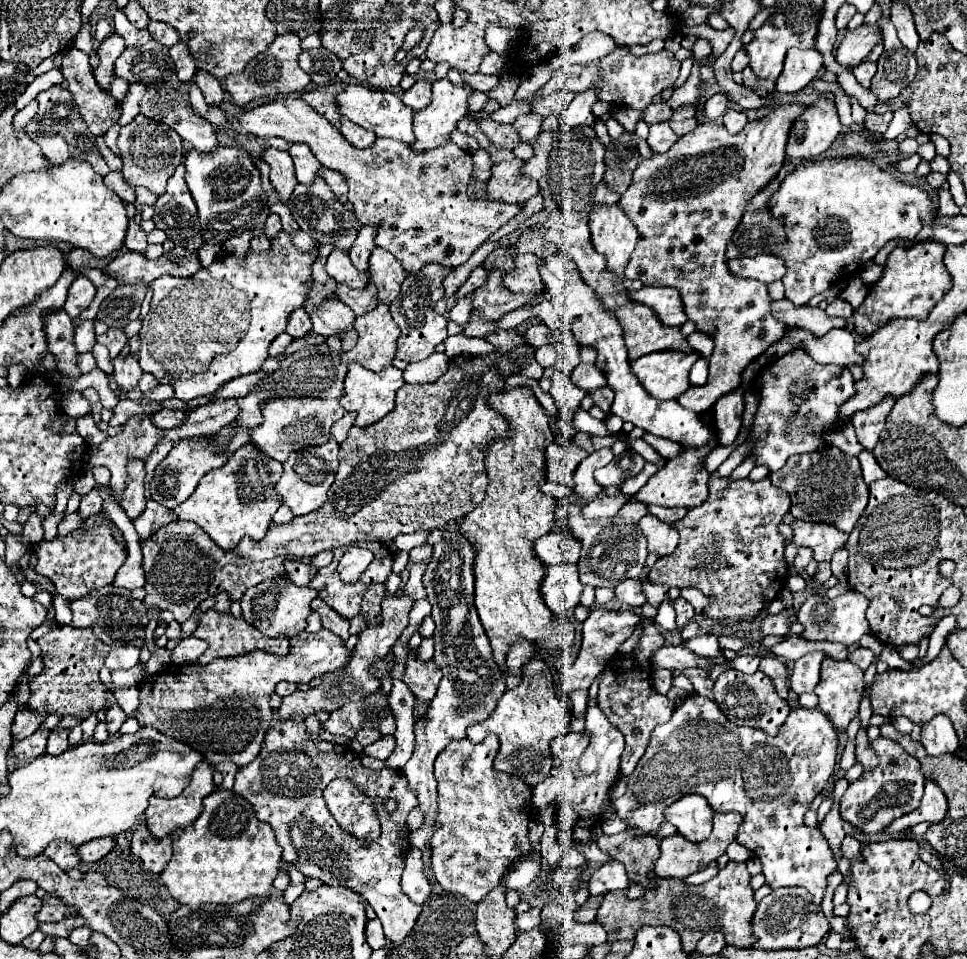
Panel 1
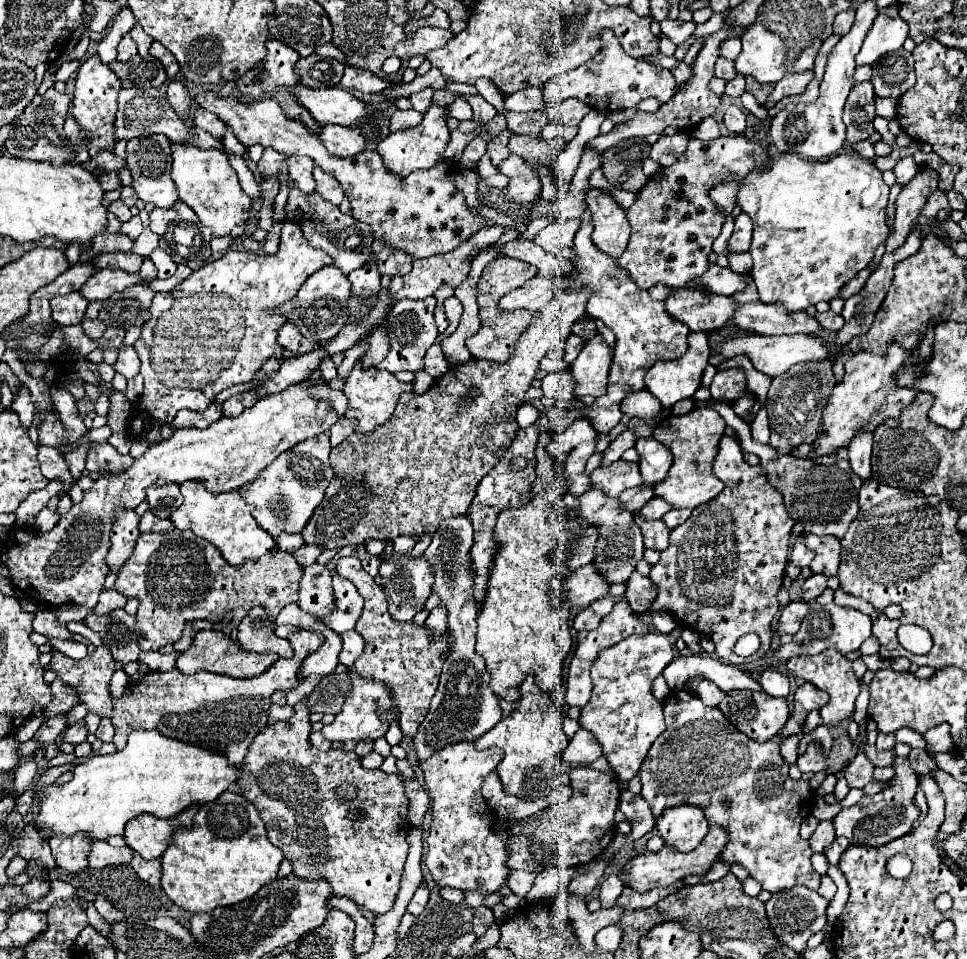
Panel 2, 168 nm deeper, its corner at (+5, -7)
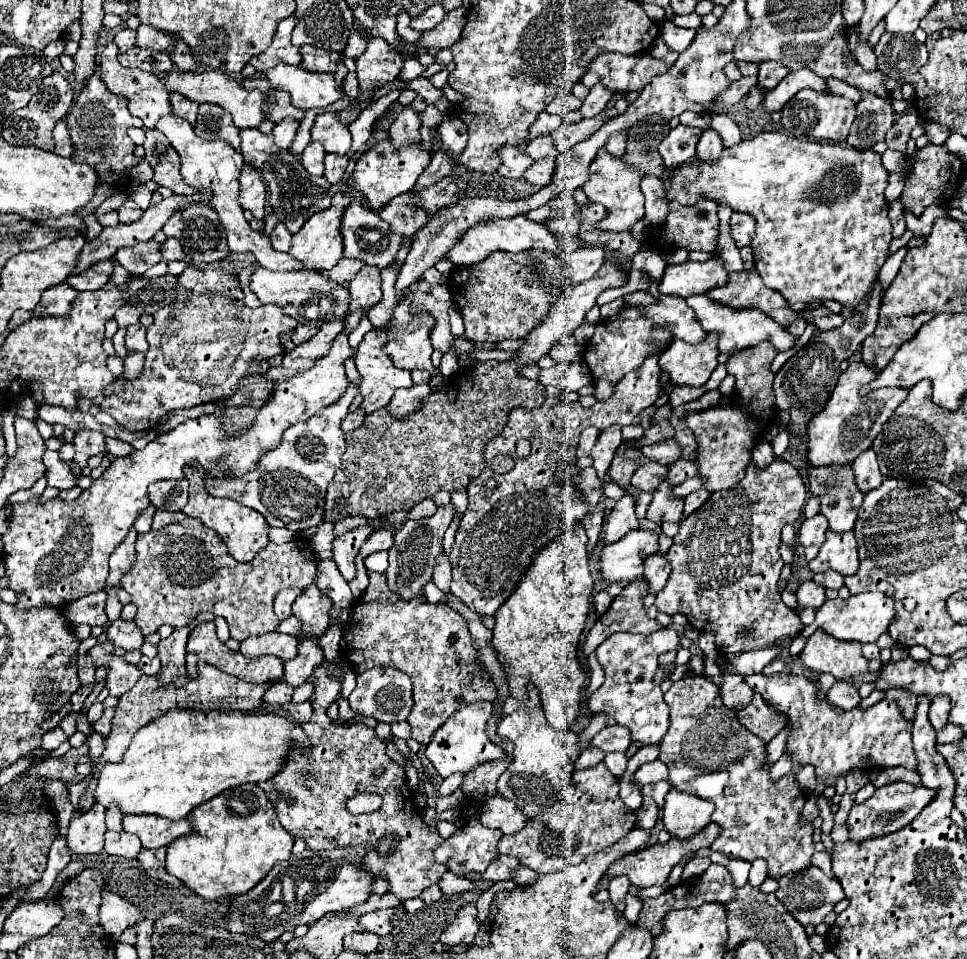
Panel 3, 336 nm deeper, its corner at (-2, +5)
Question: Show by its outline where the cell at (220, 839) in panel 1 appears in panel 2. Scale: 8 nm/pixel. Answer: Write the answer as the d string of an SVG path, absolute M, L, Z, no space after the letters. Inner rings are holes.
M224 792L216 802L200 806L194 818L194 828L176 834L174 844L162 854L162 890L176 906L188 912L212 912L218 906L232 906L254 896L266 882L276 878L282 860L282 850L268 840L264 822L252 802L244 796Z

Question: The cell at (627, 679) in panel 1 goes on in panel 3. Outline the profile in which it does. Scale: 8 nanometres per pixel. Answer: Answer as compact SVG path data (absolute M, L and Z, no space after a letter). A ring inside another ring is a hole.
M667 626L649 636L615 632L595 650L597 662L603 666L605 682L587 700L593 714L605 714L615 720L615 724L625 726L631 732L631 742L641 746L655 746L667 734L669 728L669 708L663 700L663 690L653 682L659 668L659 656L679 648L679 634L675 628Z

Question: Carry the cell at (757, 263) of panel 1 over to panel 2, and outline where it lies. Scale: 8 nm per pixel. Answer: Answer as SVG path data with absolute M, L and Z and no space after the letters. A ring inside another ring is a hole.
M712 264L702 276L698 276L694 280L694 284L698 288L706 288L712 294L724 294L724 296L732 296L740 290L746 288L746 276L744 274L736 274L730 268L722 268L718 264Z

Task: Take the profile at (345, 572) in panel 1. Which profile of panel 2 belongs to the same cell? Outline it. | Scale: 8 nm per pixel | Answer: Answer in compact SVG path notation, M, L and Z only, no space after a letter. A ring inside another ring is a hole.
M340 558L338 560L338 574L342 578L350 578L358 592L364 598L364 610L356 624L356 632L364 638L364 652L360 658L356 658L354 668L360 676L370 680L382 680L392 690L398 708L400 708L400 730L406 738L414 738L418 726L428 714L430 700L438 688L442 664L450 652L450 638L448 634L432 636L432 632L426 626L418 626L414 622L396 622L388 614L386 594L382 586L374 582L372 576L368 576L360 560L356 558Z

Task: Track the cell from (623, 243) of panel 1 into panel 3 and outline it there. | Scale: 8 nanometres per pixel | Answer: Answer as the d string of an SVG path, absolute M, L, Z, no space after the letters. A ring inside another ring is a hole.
M599 150L597 158L589 166L589 180L583 184L583 192L587 194L589 202L599 202L607 208L607 216L599 222L599 230L623 232L631 230L635 222L643 220L643 194L639 188L641 176L629 164L623 164L619 158Z

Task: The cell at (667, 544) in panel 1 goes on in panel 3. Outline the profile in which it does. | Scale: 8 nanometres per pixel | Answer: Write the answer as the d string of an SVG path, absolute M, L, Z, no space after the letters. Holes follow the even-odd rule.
M663 482L653 492L653 500L647 510L647 520L665 524L665 522L681 522L683 520L683 500L671 496L671 484Z

